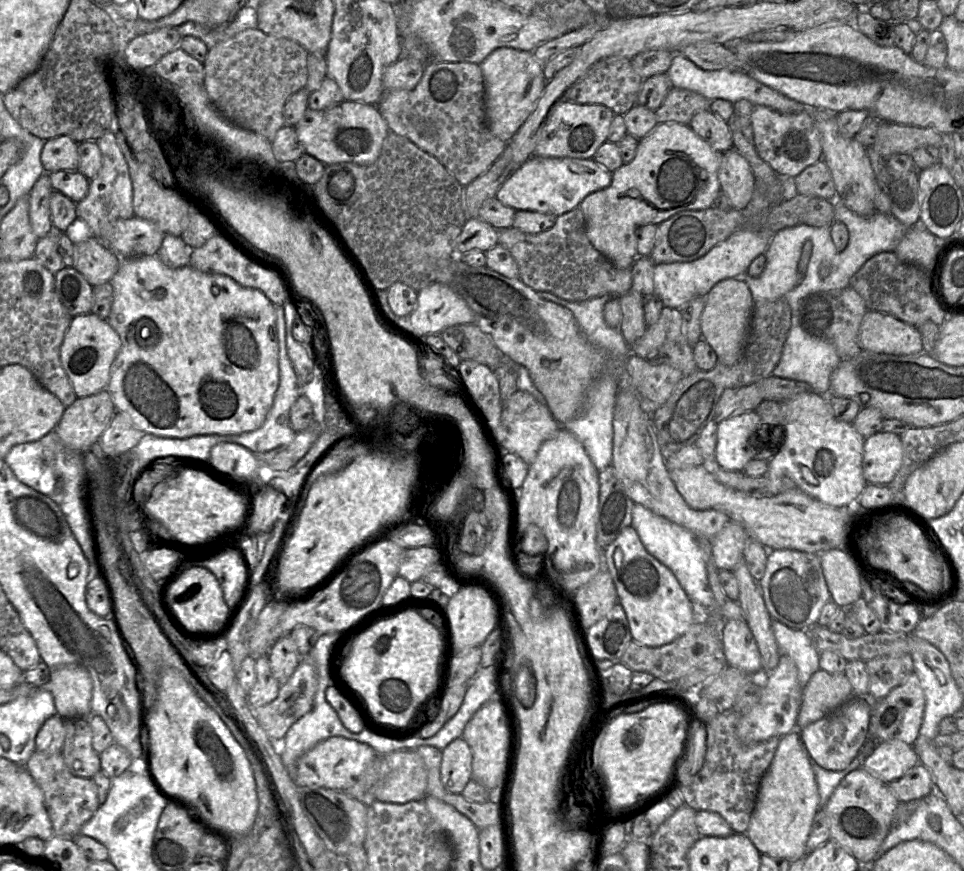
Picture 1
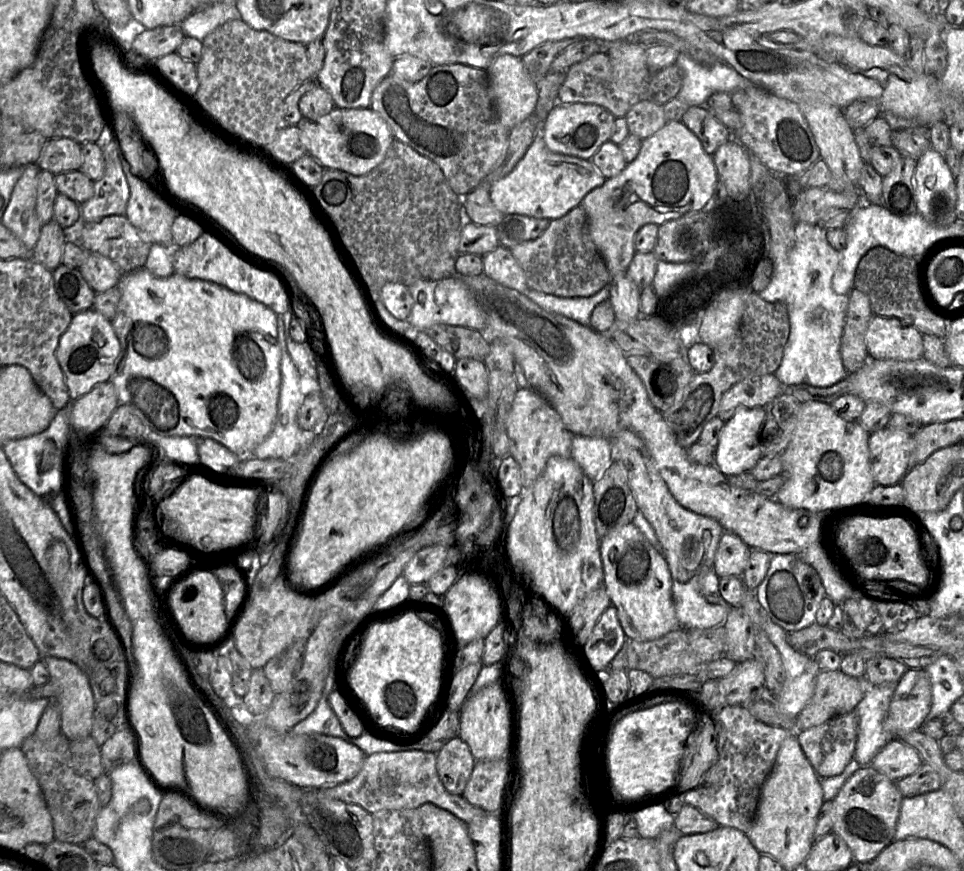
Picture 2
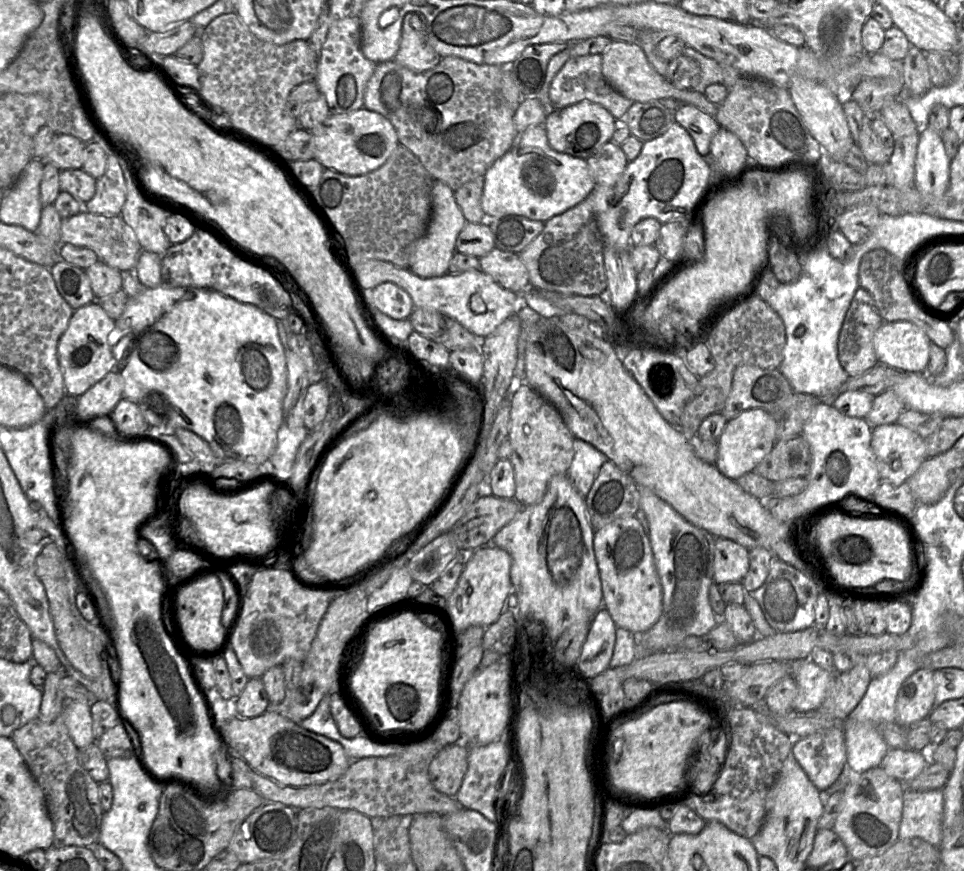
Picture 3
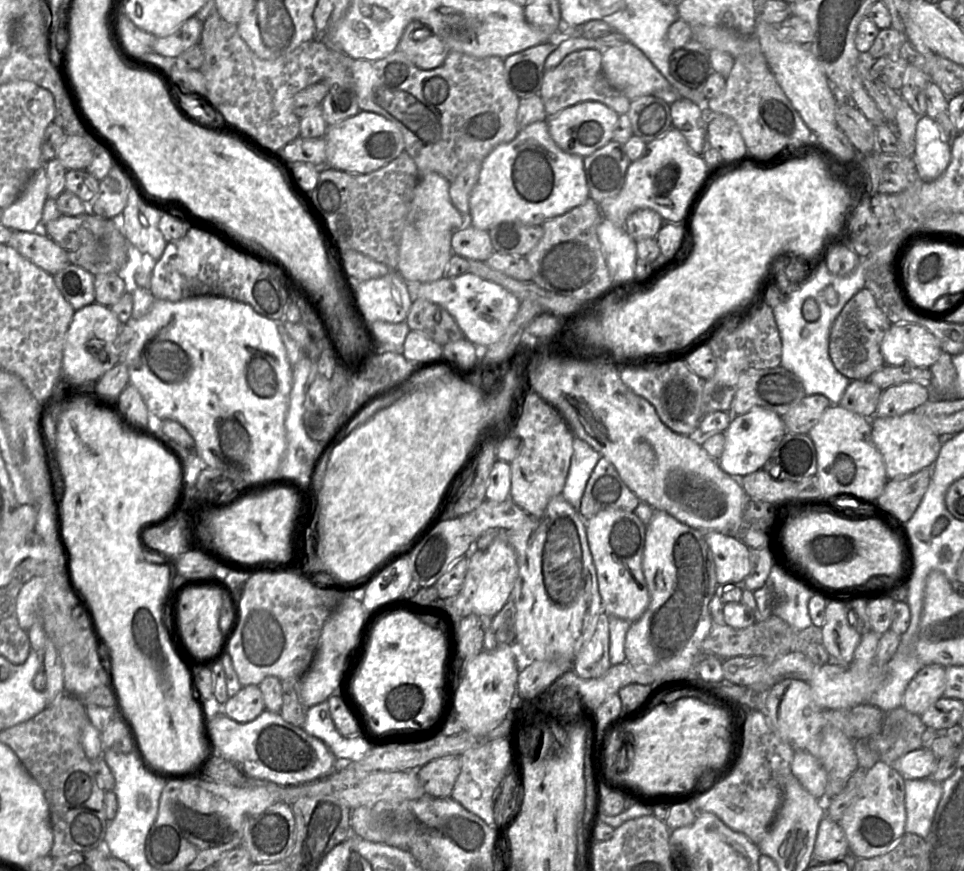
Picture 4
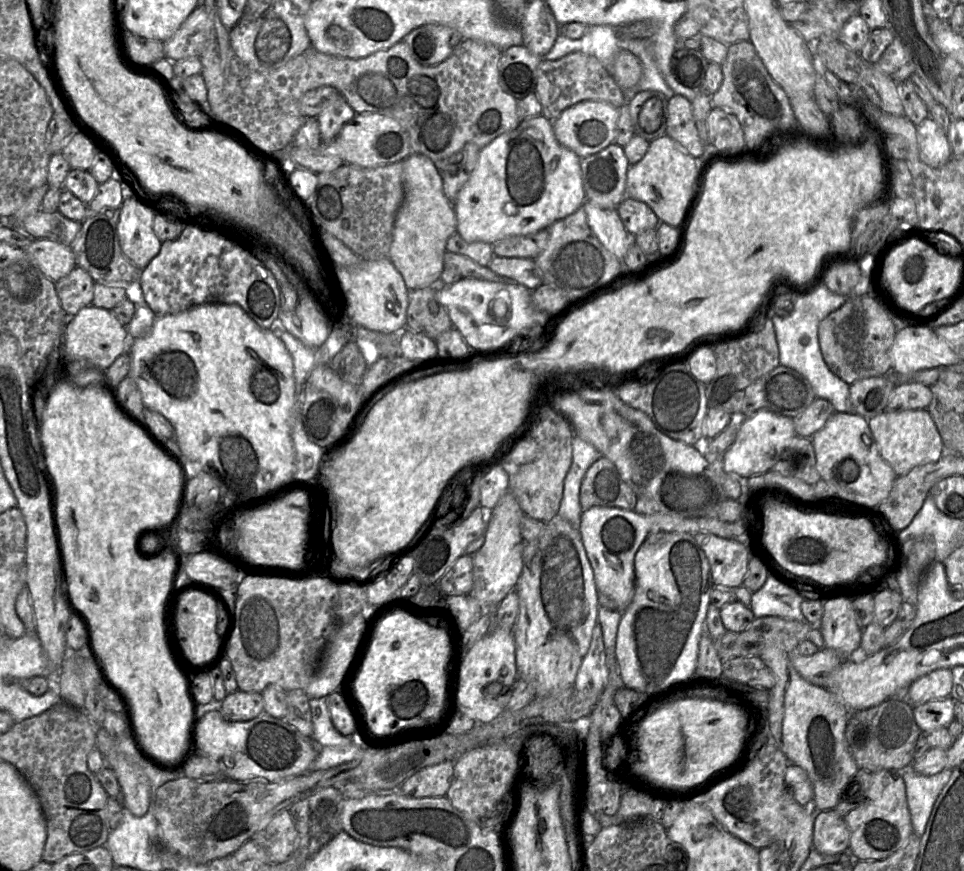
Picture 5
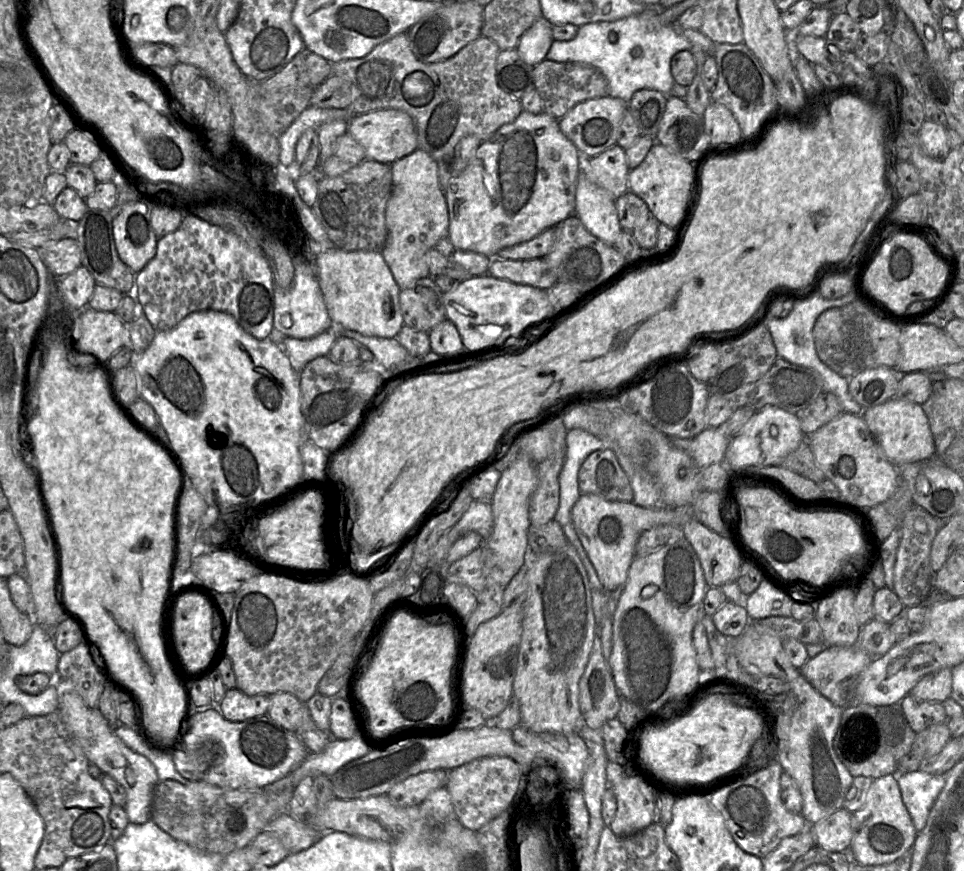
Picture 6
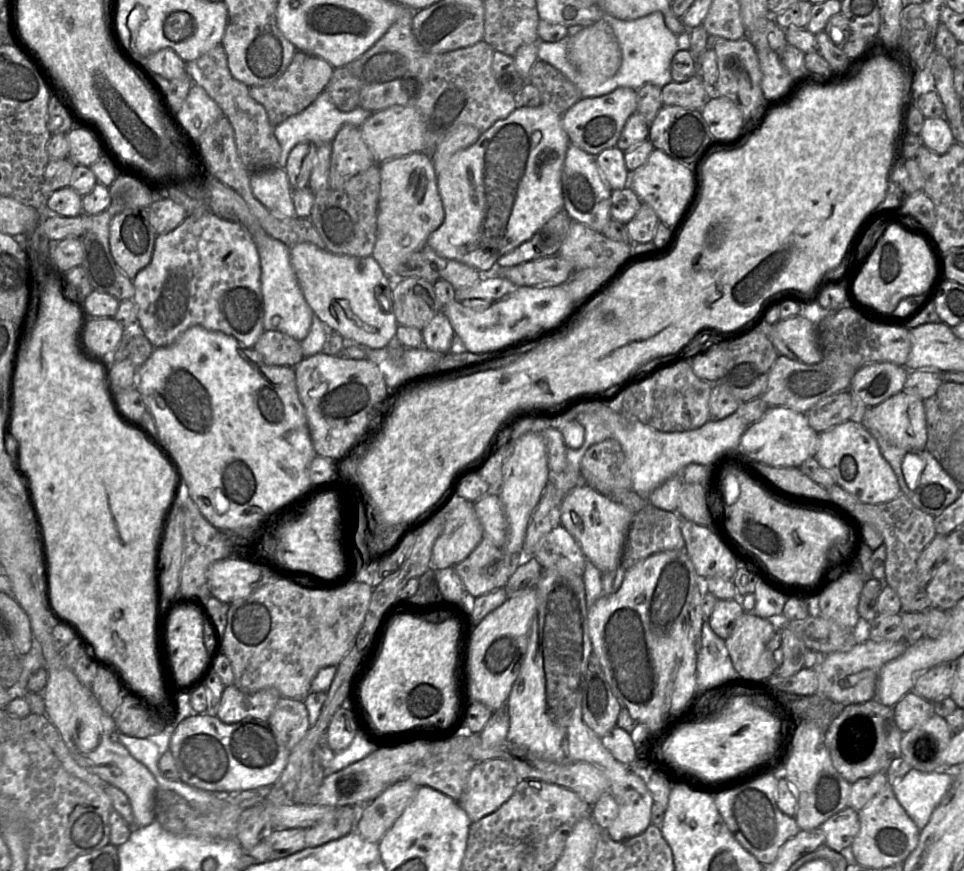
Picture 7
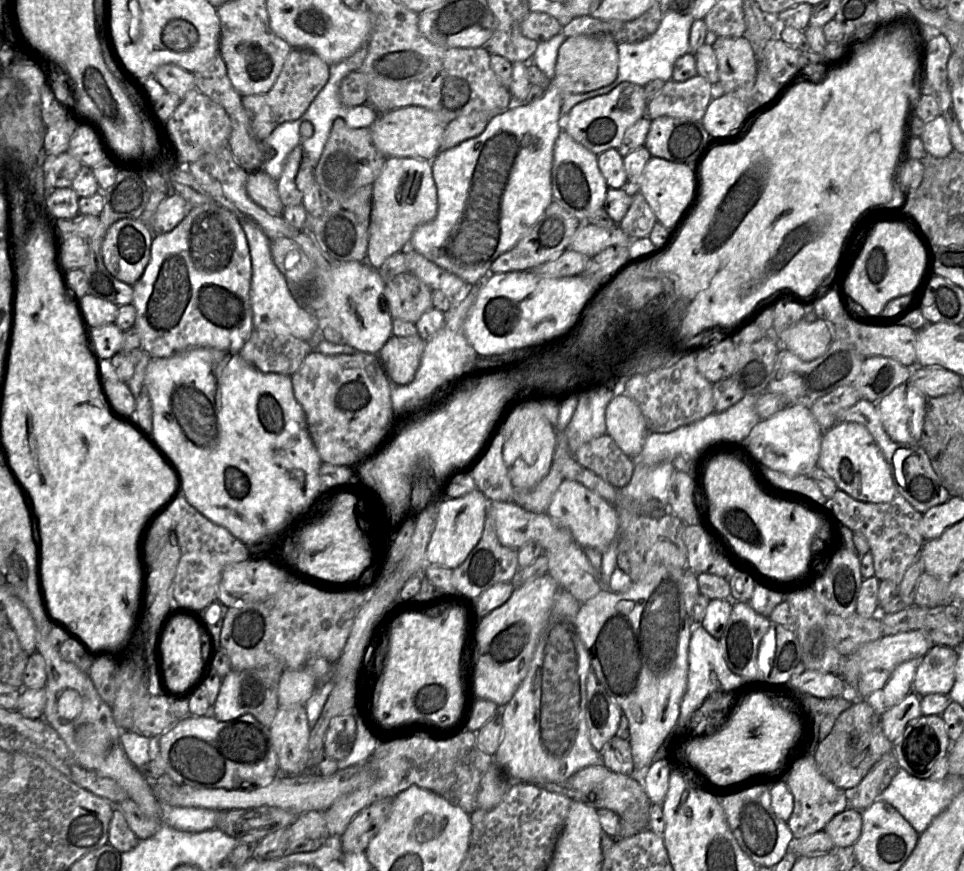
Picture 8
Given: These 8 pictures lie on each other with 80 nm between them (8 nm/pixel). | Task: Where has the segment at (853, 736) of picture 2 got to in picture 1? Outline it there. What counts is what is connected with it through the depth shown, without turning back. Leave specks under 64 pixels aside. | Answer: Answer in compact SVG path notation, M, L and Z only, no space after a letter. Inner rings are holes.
M854 697L800 731L804 749L819 766L830 771L844 770L859 754L869 736L872 702L868 697Z

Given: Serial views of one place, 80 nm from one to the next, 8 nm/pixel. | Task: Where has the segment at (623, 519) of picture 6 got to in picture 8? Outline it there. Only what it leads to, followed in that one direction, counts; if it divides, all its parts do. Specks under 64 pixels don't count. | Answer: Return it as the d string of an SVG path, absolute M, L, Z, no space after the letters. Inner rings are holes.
M562 481L546 513L566 527L581 547L594 548L602 553L613 540L620 539L619 513L616 507L577 481Z

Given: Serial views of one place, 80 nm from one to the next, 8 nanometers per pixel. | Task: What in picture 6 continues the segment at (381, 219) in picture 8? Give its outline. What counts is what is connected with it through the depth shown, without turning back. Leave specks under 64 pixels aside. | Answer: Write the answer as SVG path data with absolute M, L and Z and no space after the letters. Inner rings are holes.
M416 149L392 163L391 171L392 190L385 211L388 234L381 254L400 290L403 290L429 276L425 254L447 237L449 214L438 178L437 162L428 153Z

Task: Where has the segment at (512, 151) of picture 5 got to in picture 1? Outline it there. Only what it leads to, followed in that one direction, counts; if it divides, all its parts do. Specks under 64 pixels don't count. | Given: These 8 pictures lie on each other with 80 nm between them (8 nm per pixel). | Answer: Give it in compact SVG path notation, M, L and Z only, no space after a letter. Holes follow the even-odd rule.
M532 156L510 174L496 193L496 199L514 210L528 210L560 216L578 207L589 194L607 188L612 173L591 159Z

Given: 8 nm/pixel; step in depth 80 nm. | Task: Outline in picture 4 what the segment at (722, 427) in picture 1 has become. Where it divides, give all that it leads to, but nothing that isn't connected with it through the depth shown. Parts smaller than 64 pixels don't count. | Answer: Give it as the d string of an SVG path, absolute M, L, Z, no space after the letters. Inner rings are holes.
M753 407L747 413L733 416L725 433L724 450L718 459L721 469L735 479L763 469L773 451L787 433L782 416L762 407Z

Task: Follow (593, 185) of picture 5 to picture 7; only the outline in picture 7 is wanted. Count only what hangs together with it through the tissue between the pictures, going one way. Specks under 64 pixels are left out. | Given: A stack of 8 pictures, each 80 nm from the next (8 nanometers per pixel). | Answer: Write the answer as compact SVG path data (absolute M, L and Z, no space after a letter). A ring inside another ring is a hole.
M617 146L603 150L595 157L595 160L612 190L629 186L630 172L625 166L624 152Z

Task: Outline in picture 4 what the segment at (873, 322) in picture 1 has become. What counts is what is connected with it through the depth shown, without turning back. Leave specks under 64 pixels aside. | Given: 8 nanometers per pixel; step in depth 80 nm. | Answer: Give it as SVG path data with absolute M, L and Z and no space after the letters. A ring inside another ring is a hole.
M915 323L892 324L881 342L885 364L930 368L943 349L925 327Z

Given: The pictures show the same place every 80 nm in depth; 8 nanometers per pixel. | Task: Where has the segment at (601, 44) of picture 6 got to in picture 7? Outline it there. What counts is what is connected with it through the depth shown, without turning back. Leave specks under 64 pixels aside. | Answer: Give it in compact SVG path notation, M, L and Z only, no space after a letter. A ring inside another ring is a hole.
M655 11L647 16L630 21L620 20L609 15L603 16L600 20L606 21L612 27L622 53L620 68L613 77L604 82L587 79L567 59L567 44L571 36L584 26L567 27L568 34L557 42L538 41L538 60L544 61L559 70L579 88L583 98L603 96L619 87L638 90L643 85L654 84L662 88L673 81L671 76L671 61L676 52L689 50L689 31L681 34L673 33L666 26L664 13L661 11Z

